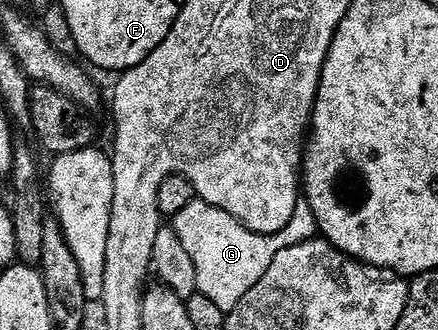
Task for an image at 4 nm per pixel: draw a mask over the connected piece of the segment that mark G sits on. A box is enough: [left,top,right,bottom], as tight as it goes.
[173,198,317,313]

